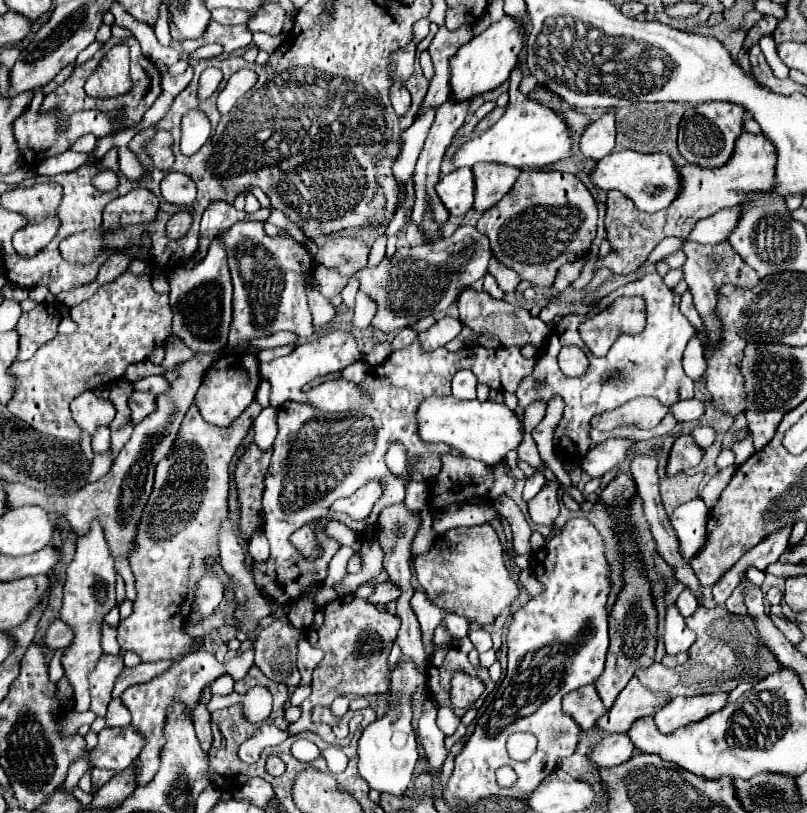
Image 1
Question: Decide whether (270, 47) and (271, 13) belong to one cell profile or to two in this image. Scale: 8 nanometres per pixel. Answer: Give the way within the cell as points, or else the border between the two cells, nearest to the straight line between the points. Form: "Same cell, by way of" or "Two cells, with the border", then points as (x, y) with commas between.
Two cells, with the border (252, 34), (257, 32), (265, 32), (271, 36), (278, 36), (281, 33), (284, 33)

